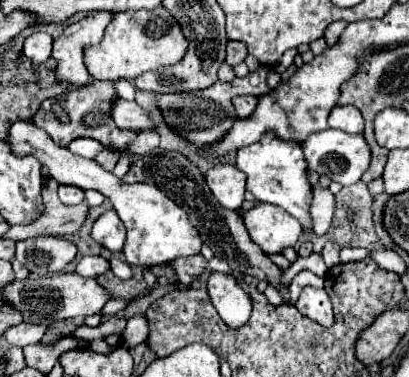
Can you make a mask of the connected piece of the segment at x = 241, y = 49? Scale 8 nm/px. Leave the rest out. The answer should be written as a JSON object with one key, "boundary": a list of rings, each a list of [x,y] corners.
{"boundary":[[[228,41],[228,55],[226,55],[226,63],[228,65],[238,65],[244,61],[246,57],[246,45],[242,41]]]}

